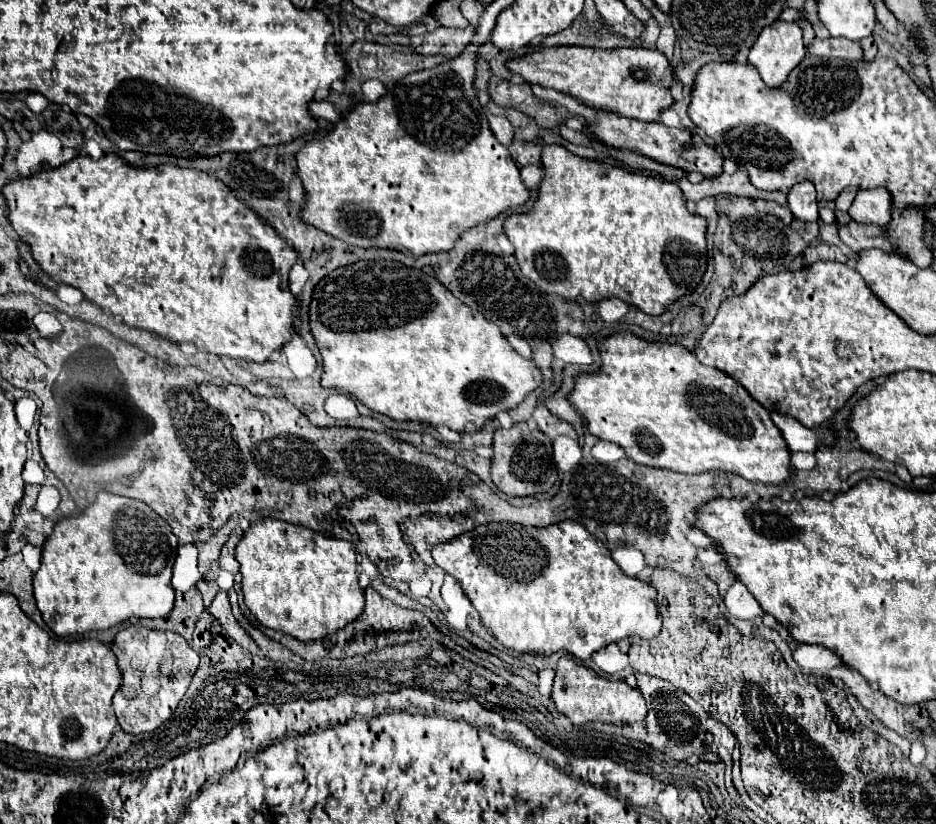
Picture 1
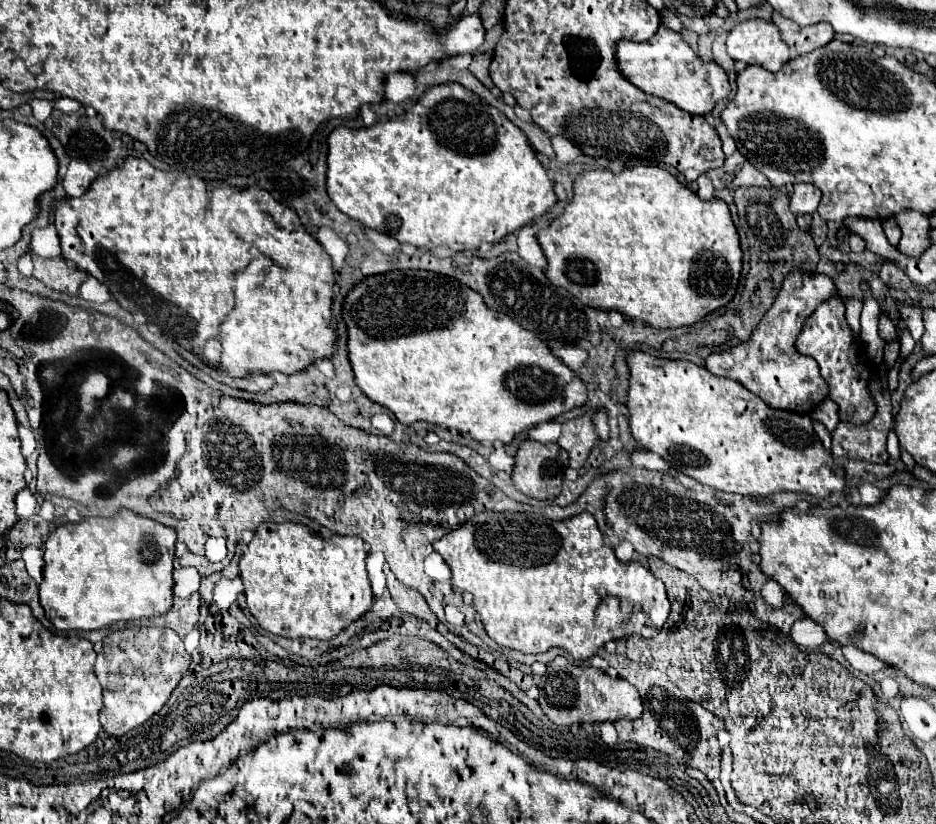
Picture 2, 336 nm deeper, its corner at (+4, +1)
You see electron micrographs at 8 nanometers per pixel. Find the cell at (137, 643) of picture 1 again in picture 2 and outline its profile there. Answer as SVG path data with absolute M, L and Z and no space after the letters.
M130 626L108 634L94 664L104 688L104 708L100 710L104 730L112 736L122 736L144 724L166 704L174 686L178 686L182 674L188 670L188 664L190 654L184 650L184 642L170 628Z

